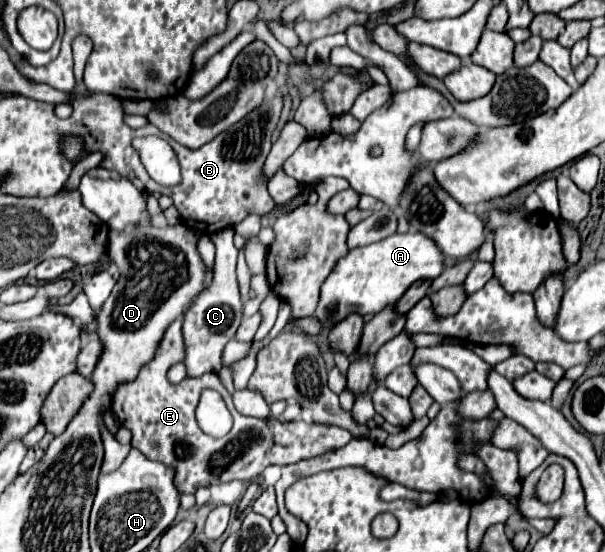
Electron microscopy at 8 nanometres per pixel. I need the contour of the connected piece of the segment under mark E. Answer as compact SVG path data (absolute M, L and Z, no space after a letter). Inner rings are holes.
M181 318L175 320L163 334L155 356L141 366L139 376L135 380L123 382L119 384L119 388L113 394L113 412L117 416L117 420L121 422L121 426L129 428L133 432L133 440L131 446L139 448L145 456L149 456L151 460L163 462L165 466L175 470L175 486L179 492L183 494L193 494L199 486L211 486L211 484L223 484L223 482L231 482L233 478L237 480L253 480L257 478L267 466L271 464L293 464L299 462L303 458L311 458L317 454L323 454L331 448L341 448L343 444L347 444L347 440L351 440L351 434L339 426L331 426L331 424L315 424L315 422L279 422L277 418L269 416L269 418L253 418L253 416L243 416L235 410L231 394L227 392L227 388L221 384L219 376L215 372L211 374L203 374L199 378L187 378L183 382L179 382L177 386L167 382L167 370L170 363L178 363L180 359L185 357L184 344L181 328ZM203 388L215 388L219 390L219 394L225 398L229 412L233 414L233 430L229 430L229 434L225 434L223 438L213 438L207 436L197 420L195 420L195 408L199 402L199 394Z

